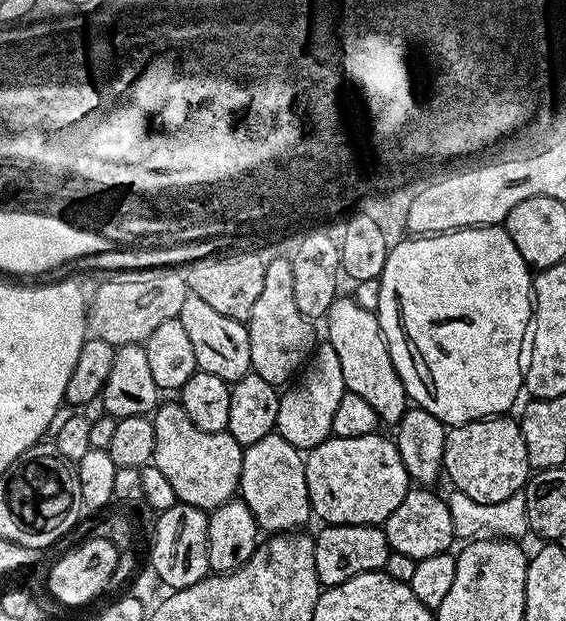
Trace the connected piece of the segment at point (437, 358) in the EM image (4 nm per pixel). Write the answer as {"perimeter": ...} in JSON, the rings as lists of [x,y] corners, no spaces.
{"perimeter":[[[480,226],[478,228],[456,228],[453,232],[437,232],[433,236],[412,235],[399,244],[391,244],[384,270],[378,276],[381,298],[377,315],[379,330],[382,332],[393,366],[405,386],[410,403],[433,414],[446,426],[468,424],[474,420],[485,420],[488,416],[501,416],[510,413],[519,392],[525,388],[525,341],[533,324],[533,272],[521,258],[521,250],[513,246],[506,227]]]}

